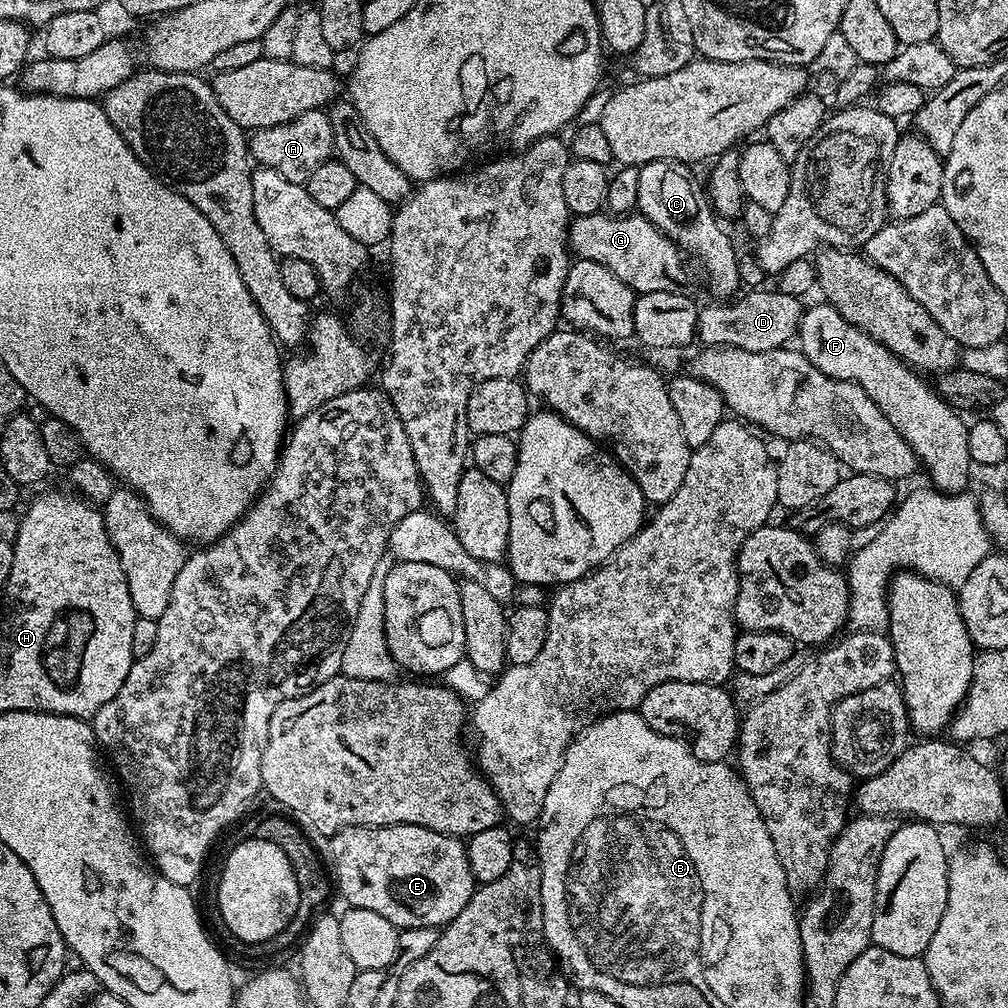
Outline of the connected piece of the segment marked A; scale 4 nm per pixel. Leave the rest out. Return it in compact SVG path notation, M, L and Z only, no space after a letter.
M310 110L306 114L298 114L298 118L290 122L257 128L250 136L250 156L259 167L274 170L282 174L282 178L302 185L307 185L310 174L314 174L318 166L333 159L335 147L330 118L324 110Z

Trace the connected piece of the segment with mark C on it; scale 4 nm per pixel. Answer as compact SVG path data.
M659 160L639 165L638 192L635 207L652 225L670 237L681 252L704 267L708 288L716 298L732 298L741 291L738 262L740 256L730 237L719 224L705 185L681 160Z

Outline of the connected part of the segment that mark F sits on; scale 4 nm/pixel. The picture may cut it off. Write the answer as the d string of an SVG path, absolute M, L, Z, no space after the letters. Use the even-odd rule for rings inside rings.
M819 302L811 308L805 307L804 317L800 320L800 330L798 333L799 351L818 370L835 380L849 380L852 384L862 386L866 394L882 410L882 414L902 434L902 438L914 450L917 461L928 471L931 487L938 492L962 492L969 486L968 468L970 461L968 459L968 447L966 438L968 437L968 424L965 417L957 409L951 408L945 400L940 397L939 391L927 384L925 377L919 371L913 370L908 364L904 363L899 357L871 337L864 333L858 326L851 325L827 302Z

